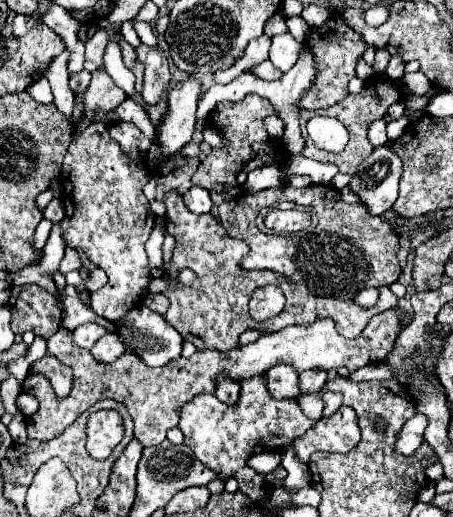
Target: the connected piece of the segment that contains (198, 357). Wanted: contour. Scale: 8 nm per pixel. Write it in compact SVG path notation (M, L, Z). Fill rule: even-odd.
M387 310L371 318L363 334L355 340L341 338L335 330L335 322L329 318L321 318L319 322L305 324L305 326L287 326L277 332L263 334L257 342L251 342L241 348L233 348L229 352L217 352L217 350L203 350L195 352L191 358L175 358L173 362L167 362L161 368L149 368L145 366L135 354L123 354L111 364L101 364L97 362L87 350L81 350L77 344L71 340L71 332L65 328L59 328L47 342L49 354L65 362L65 366L73 368L75 374L75 384L69 394L69 398L59 400L55 398L53 390L49 390L49 382L41 378L41 374L29 374L27 380L23 382L23 390L31 396L37 398L39 410L27 418L27 436L29 440L51 440L59 436L65 428L69 428L79 414L89 410L93 404L99 400L111 398L127 406L133 422L135 422L135 438L143 448L157 446L163 442L167 436L165 432L179 422L179 414L183 404L187 404L191 398L197 394L209 392L213 394L217 388L217 380L221 376L233 380L233 382L243 382L247 378L259 376L271 366L277 364L287 364L297 372L321 368L321 370L331 370L331 368L341 368L345 366L347 370L359 370L367 364L381 362L393 348L395 338L399 336L401 324L403 324L403 312L399 310Z

